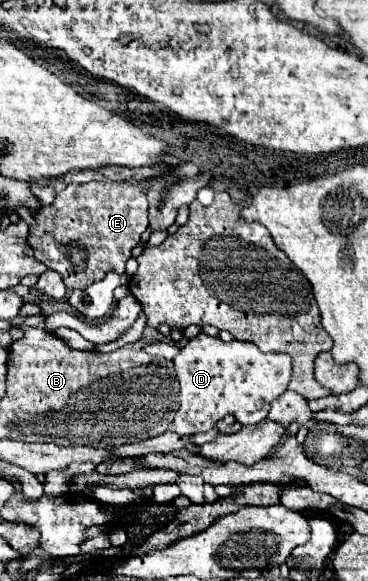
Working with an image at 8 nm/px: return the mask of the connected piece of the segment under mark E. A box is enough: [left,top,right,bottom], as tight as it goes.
[27,182,147,290]

